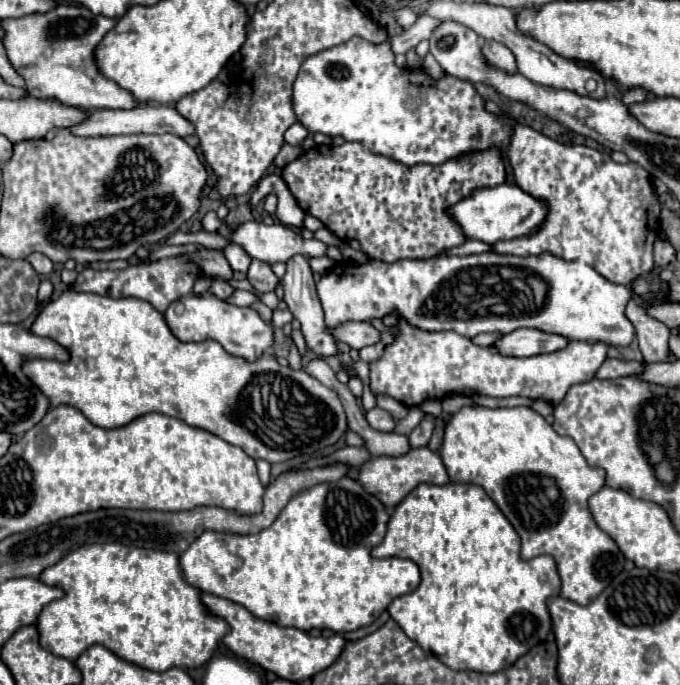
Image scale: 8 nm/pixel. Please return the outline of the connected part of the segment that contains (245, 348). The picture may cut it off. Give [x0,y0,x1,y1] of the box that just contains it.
[164,295,274,361]

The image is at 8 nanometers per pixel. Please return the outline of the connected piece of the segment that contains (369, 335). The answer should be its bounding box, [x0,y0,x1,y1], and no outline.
[330,323,380,349]

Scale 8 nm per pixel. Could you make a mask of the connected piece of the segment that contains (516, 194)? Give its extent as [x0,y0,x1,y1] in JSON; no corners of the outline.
[450,185,548,243]

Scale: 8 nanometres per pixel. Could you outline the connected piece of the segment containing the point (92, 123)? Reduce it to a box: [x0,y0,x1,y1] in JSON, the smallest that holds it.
[70,105,194,137]

